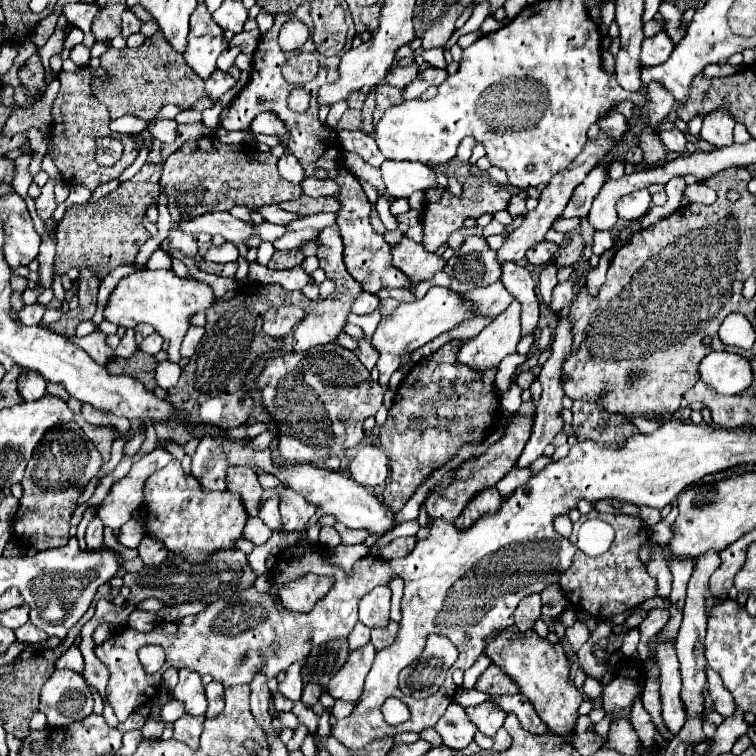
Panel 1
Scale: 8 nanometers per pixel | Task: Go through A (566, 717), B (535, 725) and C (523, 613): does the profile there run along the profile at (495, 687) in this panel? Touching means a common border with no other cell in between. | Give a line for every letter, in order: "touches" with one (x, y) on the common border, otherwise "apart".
A: touches (507, 674)
B: touches (504, 694)
C: apart

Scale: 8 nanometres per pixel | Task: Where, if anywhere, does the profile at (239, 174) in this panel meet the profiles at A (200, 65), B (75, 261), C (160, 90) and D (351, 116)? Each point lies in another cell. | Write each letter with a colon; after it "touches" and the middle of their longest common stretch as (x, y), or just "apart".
A: apart
B: touches (176, 150)
C: apart
D: apart

